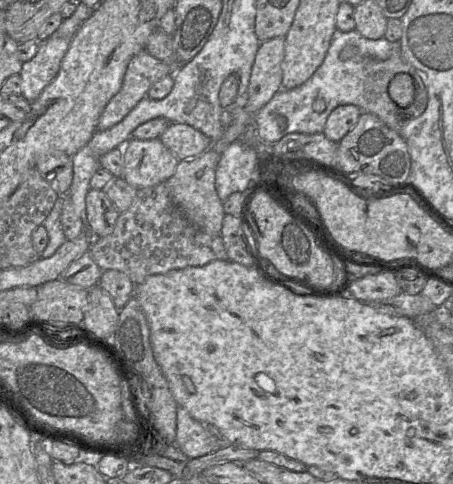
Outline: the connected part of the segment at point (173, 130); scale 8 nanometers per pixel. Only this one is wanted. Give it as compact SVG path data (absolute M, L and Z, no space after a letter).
M170 123L159 139L179 160L196 157L212 145L206 135L183 123Z

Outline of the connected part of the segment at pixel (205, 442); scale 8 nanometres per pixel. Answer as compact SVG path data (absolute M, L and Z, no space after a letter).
M177 406L175 445L188 459L204 456L221 448L226 441L212 435L203 423Z

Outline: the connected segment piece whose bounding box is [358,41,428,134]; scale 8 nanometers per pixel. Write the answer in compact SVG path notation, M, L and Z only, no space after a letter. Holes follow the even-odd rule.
M399 41L391 42L392 54L386 60L366 58L364 60L365 85L362 107L358 107L362 112L376 116L387 127L400 134L400 127L405 126L411 120L419 117L425 111L428 104L428 93L426 86L417 74L415 69L408 64L401 56L401 46ZM398 73L408 73L414 81L415 97L408 109L397 106L388 94L388 86L393 77Z

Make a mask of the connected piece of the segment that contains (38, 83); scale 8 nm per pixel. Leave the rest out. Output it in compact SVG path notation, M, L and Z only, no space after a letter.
M78 2L71 17L64 19L49 38L38 41L39 48L36 55L23 63L20 71L21 95L30 103L34 102L57 76L73 36L91 14L91 8Z

